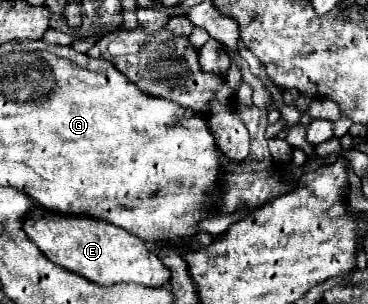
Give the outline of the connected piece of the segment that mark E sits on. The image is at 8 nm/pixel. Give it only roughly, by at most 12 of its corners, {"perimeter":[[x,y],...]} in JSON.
{"perimeter":[[34,204],[27,236],[99,286],[159,288],[159,256],[105,220]]}

